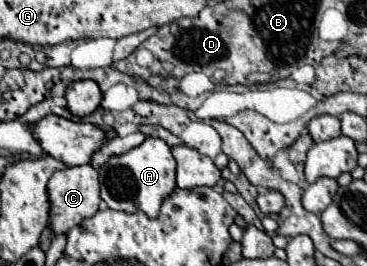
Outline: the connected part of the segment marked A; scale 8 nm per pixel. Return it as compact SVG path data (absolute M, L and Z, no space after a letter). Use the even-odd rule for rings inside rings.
M148 137L140 147L128 151L126 155L112 157L100 169L102 183L102 199L110 209L116 211L144 211L150 219L154 219L160 211L160 205L170 193L176 189L176 161L170 153L170 147L156 137Z

